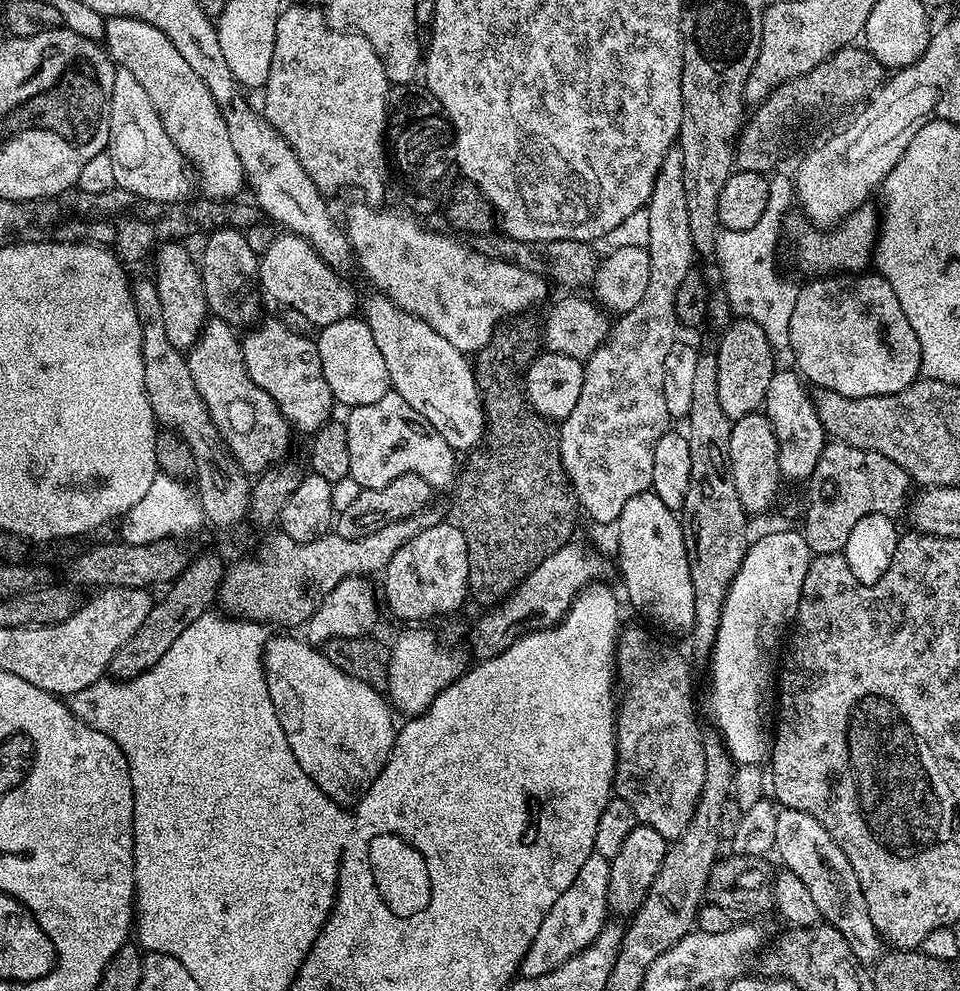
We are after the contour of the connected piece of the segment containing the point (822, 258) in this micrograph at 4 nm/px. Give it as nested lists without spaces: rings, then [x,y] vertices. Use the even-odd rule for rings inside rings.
[[[872,206],[854,210],[840,221],[834,234],[825,234],[812,226],[803,226],[796,232],[796,260],[808,274],[860,274],[874,260],[878,239],[878,212]]]

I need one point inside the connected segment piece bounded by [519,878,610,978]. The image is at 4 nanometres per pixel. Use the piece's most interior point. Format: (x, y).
(577, 918)

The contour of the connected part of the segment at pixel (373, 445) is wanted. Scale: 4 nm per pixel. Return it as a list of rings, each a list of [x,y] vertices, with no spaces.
[[[390,390],[378,402],[370,402],[366,406],[358,406],[347,413],[346,423],[348,425],[348,437],[350,438],[350,470],[348,475],[352,476],[361,488],[381,488],[394,478],[402,474],[418,474],[418,478],[426,478],[426,482],[434,490],[440,488],[451,489],[458,476],[457,453],[446,444],[441,434],[424,420],[422,414],[410,407],[405,398],[395,391]]]

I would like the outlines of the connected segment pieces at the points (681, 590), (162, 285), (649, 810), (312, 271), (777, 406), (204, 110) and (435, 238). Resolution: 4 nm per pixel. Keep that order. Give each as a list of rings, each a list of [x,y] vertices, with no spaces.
[[[649,490],[626,502],[621,516],[615,520],[614,530],[617,546],[624,548],[620,576],[624,579],[629,602],[658,627],[687,637],[694,626],[694,582],[690,582],[690,562],[681,517]]]
[[[164,242],[155,249],[154,279],[158,290],[158,302],[162,306],[162,319],[166,322],[166,338],[170,338],[170,342],[178,351],[187,353],[189,348],[193,348],[200,341],[210,313],[197,261],[183,246],[185,245],[180,242]]]
[[[625,627],[616,645],[616,674],[622,685],[622,695],[619,697],[616,709],[616,773],[612,783],[615,795],[622,802],[626,802],[626,806],[630,806],[639,823],[658,830],[658,834],[662,834],[664,840],[669,842],[677,840],[686,830],[686,826],[690,826],[690,818],[694,818],[694,810],[702,794],[702,782],[706,778],[706,754],[704,753],[706,736],[705,733],[700,733],[700,724],[696,721],[696,704],[692,701],[692,668],[688,665],[687,658],[674,645],[655,640],[644,628]]]
[[[277,234],[274,242],[270,242],[270,250],[259,253],[259,273],[258,288],[265,292],[272,300],[277,300],[280,304],[285,304],[288,308],[293,308],[298,315],[310,323],[316,324],[317,329],[330,326],[330,322],[345,320],[347,316],[353,315],[358,308],[358,296],[356,292],[347,284],[345,277],[341,273],[331,268],[326,261],[303,239],[303,237],[293,234]]]
[[[778,370],[770,378],[770,387],[766,390],[763,411],[778,442],[778,466],[780,475],[785,481],[811,481],[814,470],[818,466],[818,458],[822,458],[826,443],[826,433],[816,413],[809,385],[802,379],[799,371],[784,372]]]
[[[110,16],[104,21],[102,44],[113,61],[130,70],[130,74],[138,78],[138,86],[150,94],[150,102],[154,102],[154,110],[158,110],[158,118],[162,118],[162,126],[166,126],[166,134],[170,134],[170,142],[178,146],[194,169],[199,191],[201,188],[205,197],[216,201],[239,197],[239,192],[245,191],[246,181],[242,162],[238,162],[234,154],[226,122],[220,117],[220,108],[208,93],[208,87],[198,74],[194,74],[194,70],[190,70],[174,42],[170,42],[162,30],[133,16]]]
[[[367,203],[352,204],[348,208],[348,226],[346,233],[351,244],[355,263],[372,279],[371,286],[377,293],[383,293],[393,300],[402,311],[416,316],[426,325],[432,326],[442,334],[451,345],[465,354],[475,354],[485,348],[497,335],[496,324],[507,316],[516,316],[535,304],[540,304],[548,296],[549,281],[538,273],[520,269],[508,261],[491,260],[469,248],[467,243],[443,236],[440,232],[431,232],[419,224],[412,214],[403,216],[400,212],[391,212],[385,206],[369,206]]]

